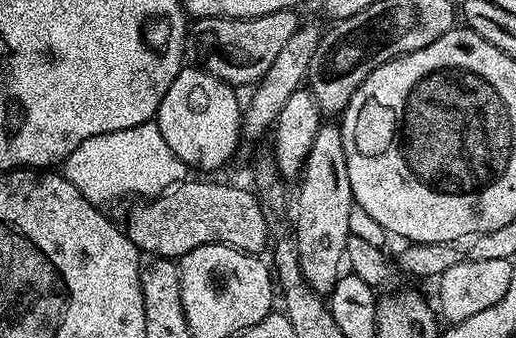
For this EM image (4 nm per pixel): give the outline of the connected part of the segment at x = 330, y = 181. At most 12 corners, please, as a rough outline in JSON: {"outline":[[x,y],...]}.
{"outline":[[322,124],[297,189],[297,258],[322,295],[354,209],[340,124]]}

